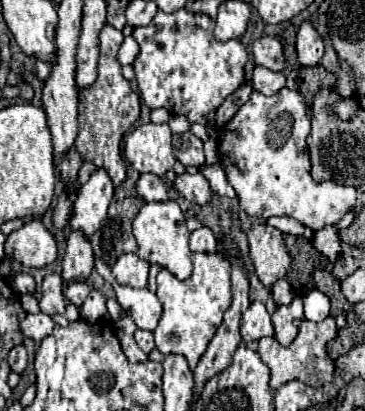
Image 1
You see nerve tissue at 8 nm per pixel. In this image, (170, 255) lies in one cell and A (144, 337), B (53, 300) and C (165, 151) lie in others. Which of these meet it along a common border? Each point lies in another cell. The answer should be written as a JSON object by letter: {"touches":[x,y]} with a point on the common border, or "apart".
{"A":"apart","B":"apart","C":"apart"}

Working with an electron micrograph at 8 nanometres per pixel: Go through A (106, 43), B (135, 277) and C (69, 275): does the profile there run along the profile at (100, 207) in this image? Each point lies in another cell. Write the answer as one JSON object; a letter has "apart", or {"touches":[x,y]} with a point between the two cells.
{"A":{"touches":[108,175]},"B":"apart","C":{"touches":[81,232]}}

